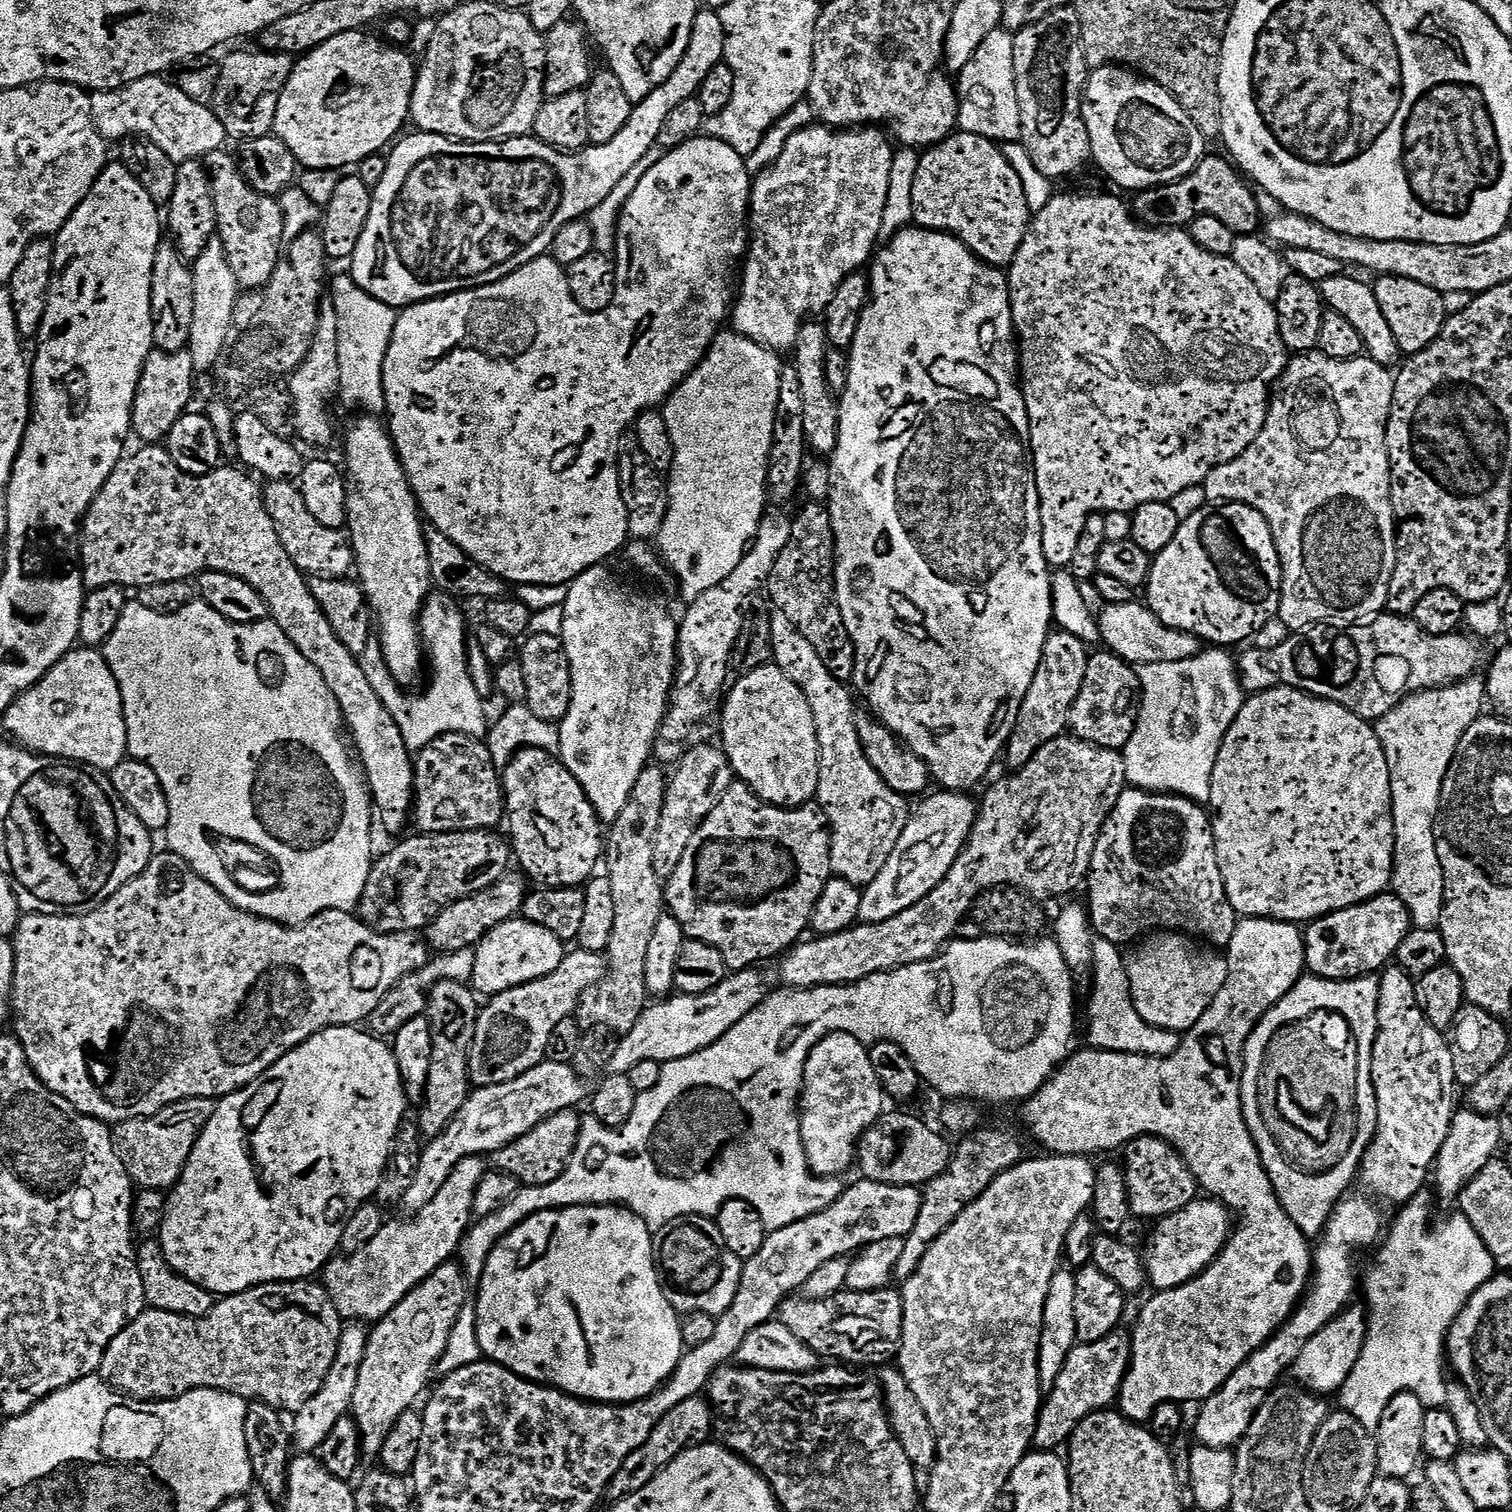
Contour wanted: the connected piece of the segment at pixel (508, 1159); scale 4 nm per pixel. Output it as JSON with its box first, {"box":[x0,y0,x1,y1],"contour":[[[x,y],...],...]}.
{"box":[495,1110,582,1186],"contour":[[[576,1110],[559,1112],[538,1122],[538,1126],[522,1134],[522,1138],[495,1153],[495,1167],[501,1172],[509,1172],[524,1186],[542,1186],[554,1182],[564,1173],[564,1167],[568,1165],[568,1161],[576,1153],[577,1144],[580,1143],[582,1125],[578,1113]]]}

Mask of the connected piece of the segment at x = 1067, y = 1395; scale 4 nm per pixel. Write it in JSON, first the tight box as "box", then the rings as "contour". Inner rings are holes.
{"box":[1032,1326,1132,1450],"contour":[[[1121,1326],[1115,1332],[1106,1334],[1098,1342],[1077,1343],[1062,1366],[1062,1374],[1054,1382],[1040,1405],[1040,1416],[1036,1420],[1036,1433],[1032,1435],[1033,1445],[1040,1450],[1056,1450],[1067,1445],[1072,1431],[1092,1412],[1107,1409],[1108,1404],[1120,1395],[1124,1375],[1132,1360],[1132,1337],[1127,1327]]]}

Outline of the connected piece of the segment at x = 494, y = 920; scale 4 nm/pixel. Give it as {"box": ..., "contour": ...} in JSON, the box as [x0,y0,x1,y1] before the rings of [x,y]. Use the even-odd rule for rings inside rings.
{"box":[426,871,529,954],"contour":[[[509,871],[497,884],[491,884],[485,892],[478,892],[465,900],[456,900],[443,909],[426,929],[427,943],[433,949],[441,948],[441,953],[444,954],[479,945],[484,935],[494,930],[494,926],[521,915],[529,891],[529,881],[519,871]]]}

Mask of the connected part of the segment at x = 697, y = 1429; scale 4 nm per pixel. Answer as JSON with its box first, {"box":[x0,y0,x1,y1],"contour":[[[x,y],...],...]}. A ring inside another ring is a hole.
{"box":[607,1395,713,1502],"contour":[[[703,1395],[674,1406],[674,1410],[670,1410],[670,1414],[666,1414],[666,1418],[662,1418],[658,1426],[654,1426],[650,1438],[646,1438],[644,1445],[634,1454],[630,1454],[626,1462],[622,1462],[618,1474],[614,1474],[612,1485],[608,1487],[607,1499],[612,1502],[623,1500],[624,1497],[632,1496],[638,1490],[642,1490],[675,1456],[693,1445],[709,1443],[713,1432],[712,1405]]]}

